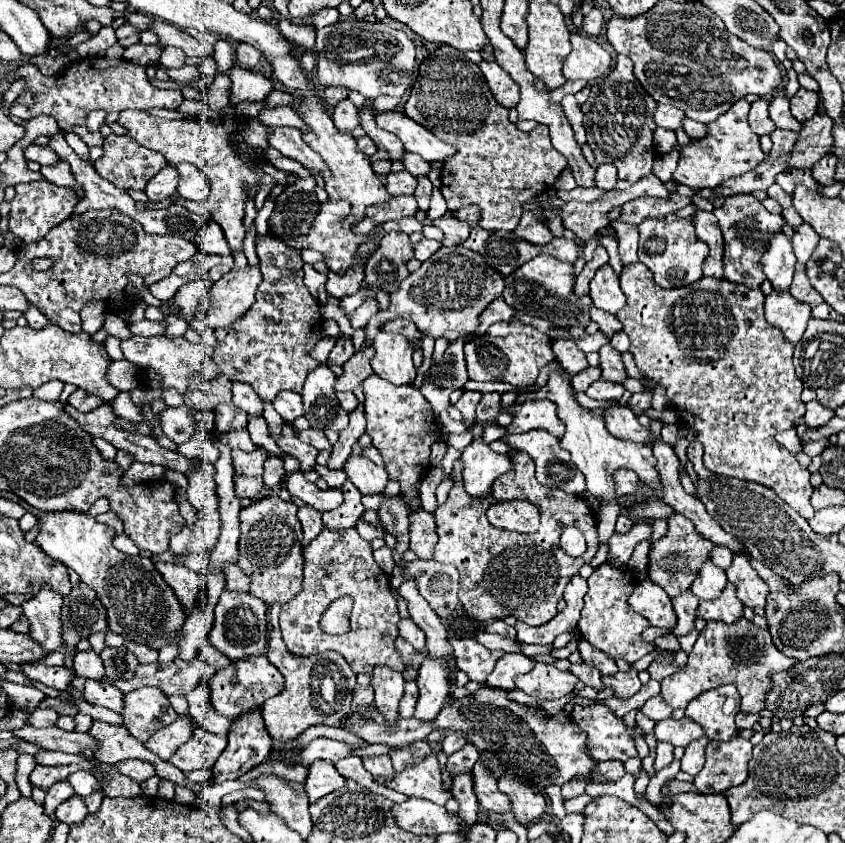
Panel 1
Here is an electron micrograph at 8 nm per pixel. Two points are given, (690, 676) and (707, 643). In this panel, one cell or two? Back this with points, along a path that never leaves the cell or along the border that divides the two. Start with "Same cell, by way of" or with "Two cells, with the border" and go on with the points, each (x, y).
Same cell, by way of (704, 664)

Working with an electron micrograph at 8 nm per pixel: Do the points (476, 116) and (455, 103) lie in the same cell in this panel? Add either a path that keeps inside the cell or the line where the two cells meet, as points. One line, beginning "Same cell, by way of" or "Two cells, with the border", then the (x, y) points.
Same cell, by way of (466, 105)

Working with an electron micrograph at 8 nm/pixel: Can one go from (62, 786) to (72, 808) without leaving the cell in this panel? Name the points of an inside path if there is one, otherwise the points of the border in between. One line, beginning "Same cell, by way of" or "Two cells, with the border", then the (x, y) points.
Two cells, with the border (53, 817), (57, 807), (62, 805), (63, 801), (67, 801), (67, 799), (76, 794)

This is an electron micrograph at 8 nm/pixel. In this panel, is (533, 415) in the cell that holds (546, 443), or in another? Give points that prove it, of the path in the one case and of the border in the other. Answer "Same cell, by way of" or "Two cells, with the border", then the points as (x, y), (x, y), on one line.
Two cells, with the border (508, 434), (521, 435), (521, 433), (527, 433), (527, 431), (533, 429), (544, 429), (544, 431), (548, 431), (548, 433), (561, 439)

